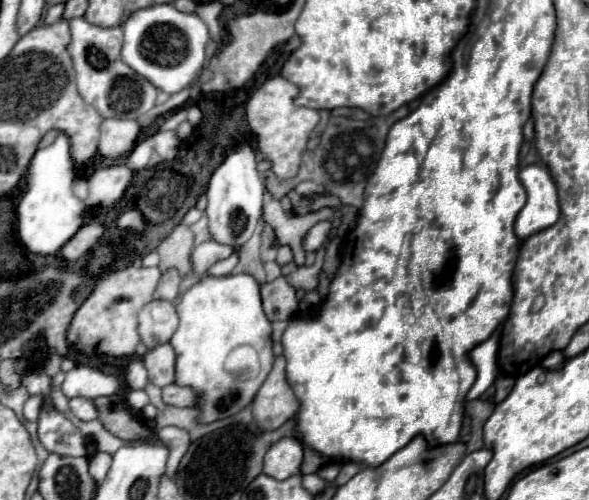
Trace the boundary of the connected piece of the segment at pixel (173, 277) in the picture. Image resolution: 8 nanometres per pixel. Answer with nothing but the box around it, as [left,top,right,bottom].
[153,269,181,301]

